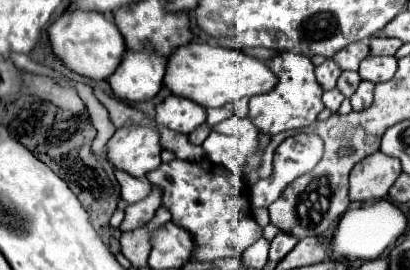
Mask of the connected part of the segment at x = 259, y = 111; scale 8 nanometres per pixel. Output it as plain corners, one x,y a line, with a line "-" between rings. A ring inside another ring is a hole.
281,53
275,59
271,59
267,63
271,67
271,71
279,77
279,83
275,87
275,91
267,93
267,95
257,95
249,101
249,119
253,121
253,125
263,133
263,135
275,135
287,129
299,129
299,127
307,127
311,121
317,119
319,111
323,109
323,101
321,101
321,87
315,81
315,67
309,61
309,57
297,55
297,53

